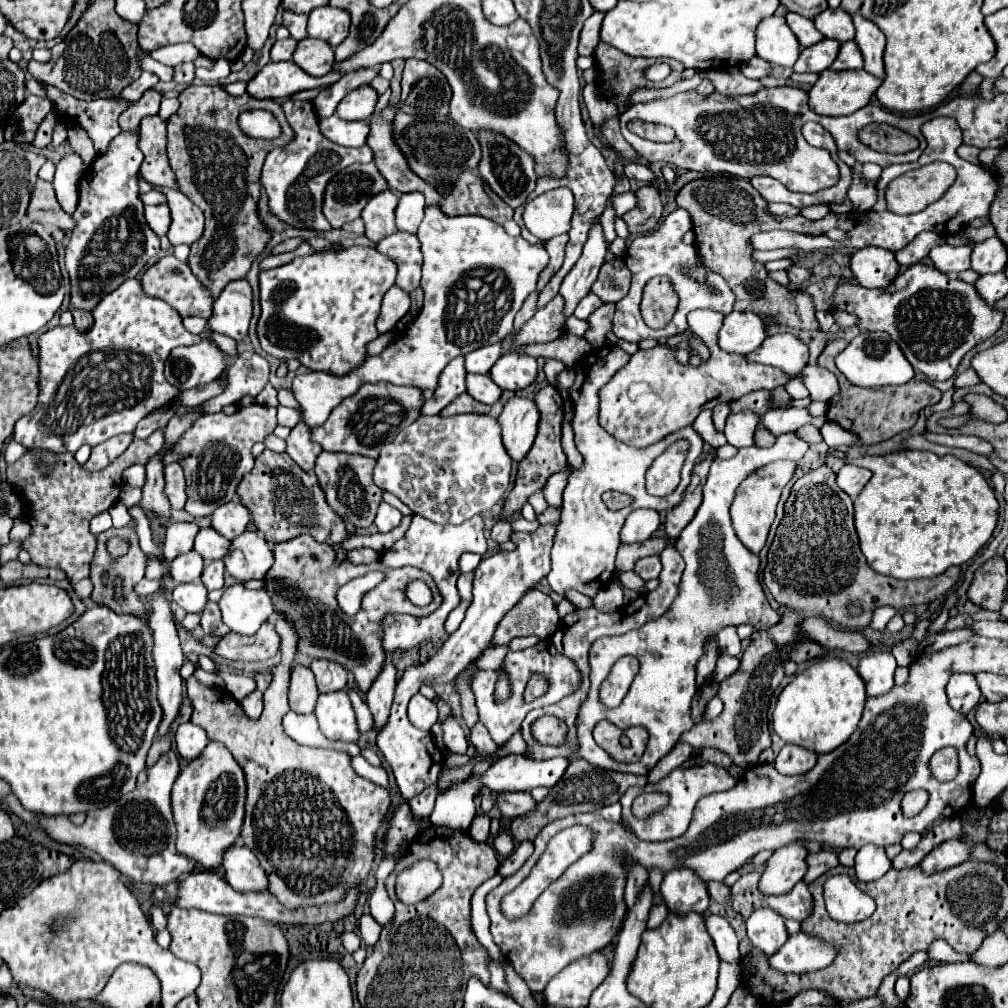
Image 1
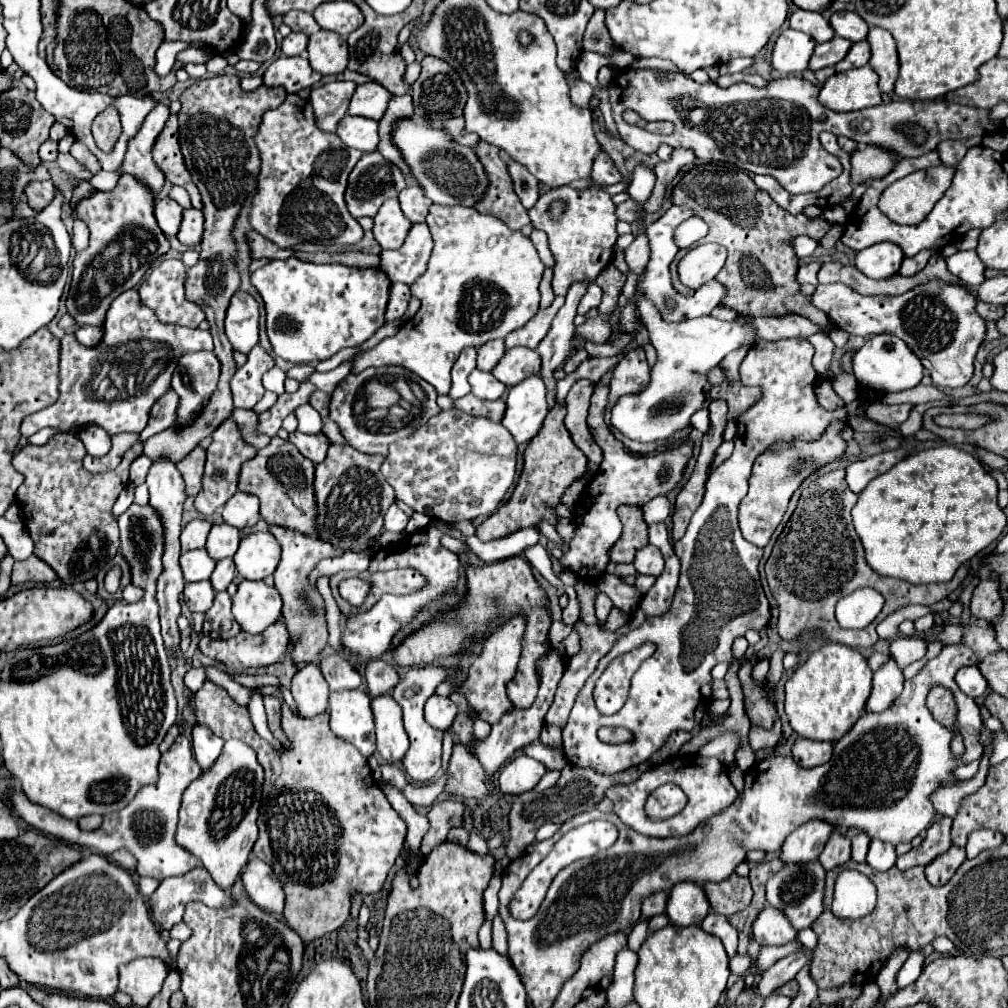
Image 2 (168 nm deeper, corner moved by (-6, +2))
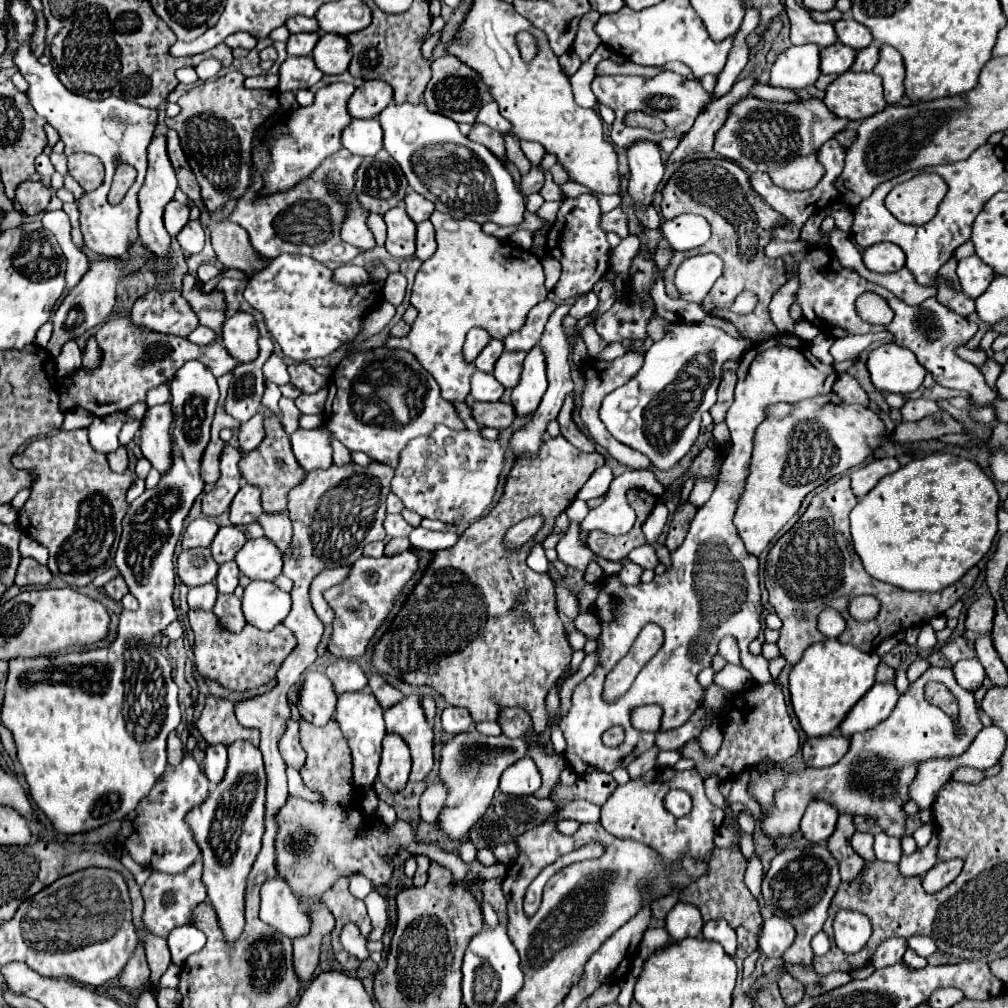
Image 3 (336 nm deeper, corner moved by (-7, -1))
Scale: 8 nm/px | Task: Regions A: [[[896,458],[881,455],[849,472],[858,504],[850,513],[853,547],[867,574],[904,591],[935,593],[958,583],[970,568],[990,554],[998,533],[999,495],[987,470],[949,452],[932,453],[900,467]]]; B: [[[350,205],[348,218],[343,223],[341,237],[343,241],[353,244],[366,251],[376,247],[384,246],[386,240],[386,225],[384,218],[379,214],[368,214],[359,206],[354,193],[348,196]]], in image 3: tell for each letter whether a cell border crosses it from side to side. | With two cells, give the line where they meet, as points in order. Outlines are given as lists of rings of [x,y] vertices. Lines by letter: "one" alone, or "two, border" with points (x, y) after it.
A: two, border (900, 467), (885, 475), (864, 496), (858, 499)
B: two, border (368, 214), (365, 224), (376, 244)

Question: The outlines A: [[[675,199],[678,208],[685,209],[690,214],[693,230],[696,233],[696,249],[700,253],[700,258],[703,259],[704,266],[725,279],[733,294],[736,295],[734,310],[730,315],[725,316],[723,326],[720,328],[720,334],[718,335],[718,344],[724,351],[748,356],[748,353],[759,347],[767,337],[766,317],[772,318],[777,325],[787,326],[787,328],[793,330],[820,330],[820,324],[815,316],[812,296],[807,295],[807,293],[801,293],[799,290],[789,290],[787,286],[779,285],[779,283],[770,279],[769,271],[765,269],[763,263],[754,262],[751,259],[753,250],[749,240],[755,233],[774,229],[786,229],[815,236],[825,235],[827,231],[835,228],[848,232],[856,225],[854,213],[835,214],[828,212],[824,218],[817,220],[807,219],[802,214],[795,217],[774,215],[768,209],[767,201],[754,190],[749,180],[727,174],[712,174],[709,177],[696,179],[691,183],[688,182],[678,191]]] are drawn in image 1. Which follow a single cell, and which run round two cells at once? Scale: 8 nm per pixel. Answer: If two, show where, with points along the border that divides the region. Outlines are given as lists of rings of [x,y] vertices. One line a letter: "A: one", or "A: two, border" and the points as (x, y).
A: two, border (734, 310), (752, 310), (764, 318)

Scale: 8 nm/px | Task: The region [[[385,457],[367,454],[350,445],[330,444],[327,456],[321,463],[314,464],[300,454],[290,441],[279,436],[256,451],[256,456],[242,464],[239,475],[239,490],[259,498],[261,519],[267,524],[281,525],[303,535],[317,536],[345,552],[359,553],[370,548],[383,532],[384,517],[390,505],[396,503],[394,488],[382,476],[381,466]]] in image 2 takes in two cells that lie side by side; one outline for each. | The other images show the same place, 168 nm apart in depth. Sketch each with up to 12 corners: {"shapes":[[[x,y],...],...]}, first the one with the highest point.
{"shapes":[[[279,436],[242,464],[261,519],[317,536],[315,464]],[[330,444],[315,464],[318,539],[359,553],[394,488],[382,455]]]}

